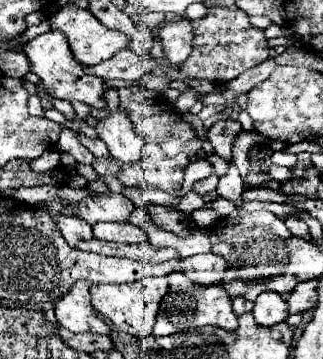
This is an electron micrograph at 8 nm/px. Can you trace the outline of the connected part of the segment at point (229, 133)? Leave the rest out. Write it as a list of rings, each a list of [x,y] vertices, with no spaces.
[[[220,120],[216,122],[206,134],[216,150],[218,156],[230,160],[232,158],[232,144],[234,144],[234,138],[242,132],[242,126],[238,120]]]

